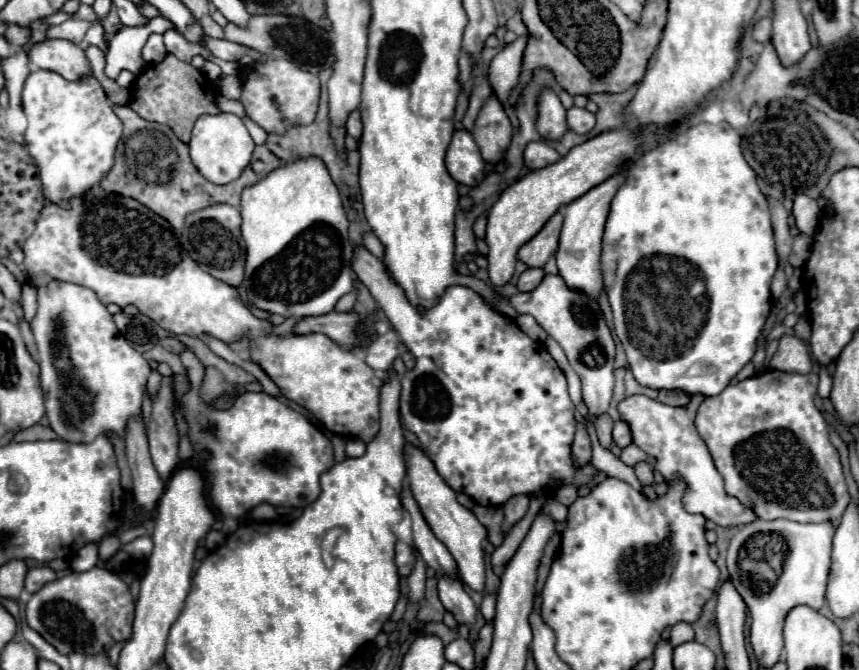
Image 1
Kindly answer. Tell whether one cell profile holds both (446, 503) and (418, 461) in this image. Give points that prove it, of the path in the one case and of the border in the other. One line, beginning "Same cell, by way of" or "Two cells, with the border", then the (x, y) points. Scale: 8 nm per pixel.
Same cell, by way of (426, 483)

